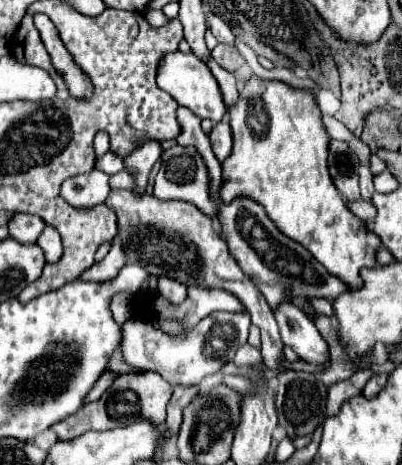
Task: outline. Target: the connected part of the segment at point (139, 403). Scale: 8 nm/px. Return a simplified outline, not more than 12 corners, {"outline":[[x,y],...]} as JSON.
{"outline":[[157,372],[121,374],[97,402],[53,424],[63,440],[89,430],[165,422],[173,386]]}

